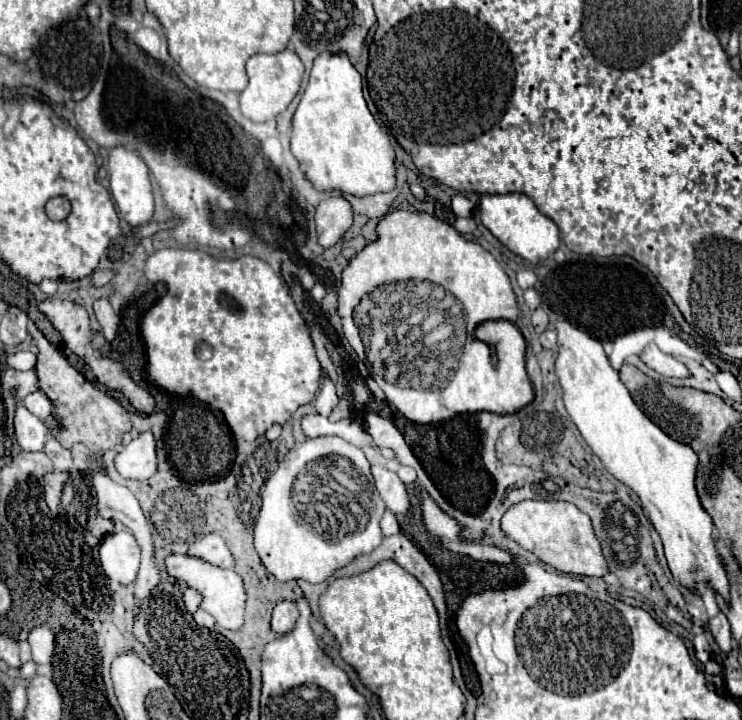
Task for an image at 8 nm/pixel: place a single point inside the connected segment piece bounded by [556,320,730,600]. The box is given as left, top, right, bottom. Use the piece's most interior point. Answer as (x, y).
(661, 471)

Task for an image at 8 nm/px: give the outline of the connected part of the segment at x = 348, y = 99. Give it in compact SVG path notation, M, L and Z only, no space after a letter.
M322 52L316 56L310 82L300 98L300 104L292 118L292 154L308 164L306 166L306 178L314 184L318 190L340 190L344 194L354 196L368 196L374 192L388 192L394 188L394 148L390 144L388 134L376 124L374 116L370 114L366 100L362 96L362 76L352 66L348 54L332 54Z

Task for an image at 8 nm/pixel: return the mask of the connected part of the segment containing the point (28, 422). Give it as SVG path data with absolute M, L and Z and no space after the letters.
M18 400L16 406L18 408L16 408L16 416L14 416L14 430L16 430L16 440L18 440L20 448L28 450L28 452L42 450L48 440L46 424L38 416L28 412L22 400Z

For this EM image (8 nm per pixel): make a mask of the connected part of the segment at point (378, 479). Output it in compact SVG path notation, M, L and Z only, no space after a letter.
M372 464L372 476L374 476L376 490L380 492L386 506L392 512L396 512L398 516L404 516L408 512L408 508L410 508L410 500L408 500L406 486L398 478L398 474L392 472L392 470L386 470L380 464Z

